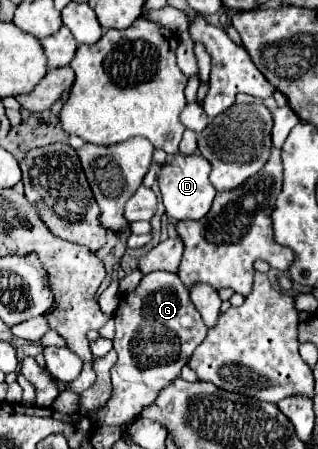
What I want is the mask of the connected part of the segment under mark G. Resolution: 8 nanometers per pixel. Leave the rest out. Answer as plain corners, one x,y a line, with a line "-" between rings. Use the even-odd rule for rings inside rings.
152,272
152,274
144,276
140,280
138,288
128,292
122,298
118,310
114,312
114,320
116,320
114,350
118,352
118,362
112,366
114,390
112,390
108,404
94,414
96,430
100,430
100,428
118,430
122,424
126,424
128,420
134,420
144,408
148,408
156,400
158,392
162,392
164,386
172,384
172,380
176,380
180,376
182,366
186,366
188,358
192,356
196,346
202,344
202,340
208,332
198,310
194,308
190,296
188,296
188,290
180,282
180,278
170,272

